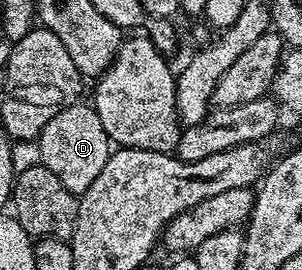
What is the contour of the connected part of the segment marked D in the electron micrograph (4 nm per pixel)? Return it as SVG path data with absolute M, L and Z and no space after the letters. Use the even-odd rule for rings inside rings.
M77 103L60 109L50 123L41 131L40 164L58 175L62 187L74 194L82 194L102 172L110 154L110 142L106 135L106 127L102 127L102 119L98 119L95 108L91 104Z

